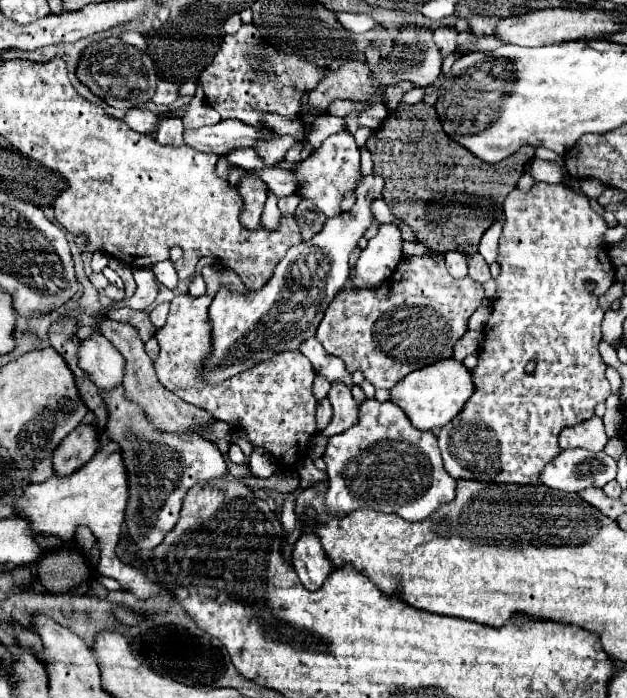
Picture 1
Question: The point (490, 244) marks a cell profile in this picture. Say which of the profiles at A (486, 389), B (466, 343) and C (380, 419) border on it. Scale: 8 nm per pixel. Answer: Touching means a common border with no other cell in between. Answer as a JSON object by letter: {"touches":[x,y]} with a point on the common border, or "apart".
{"A":{"touches":[500,237]},"B":"apart","C":"apart"}

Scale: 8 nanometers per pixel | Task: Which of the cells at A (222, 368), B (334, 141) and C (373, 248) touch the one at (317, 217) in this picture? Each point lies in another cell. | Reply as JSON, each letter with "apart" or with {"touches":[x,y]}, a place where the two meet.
{"A":{"touches":[317,232]},"B":{"touches":[313,204]},"C":"apart"}

